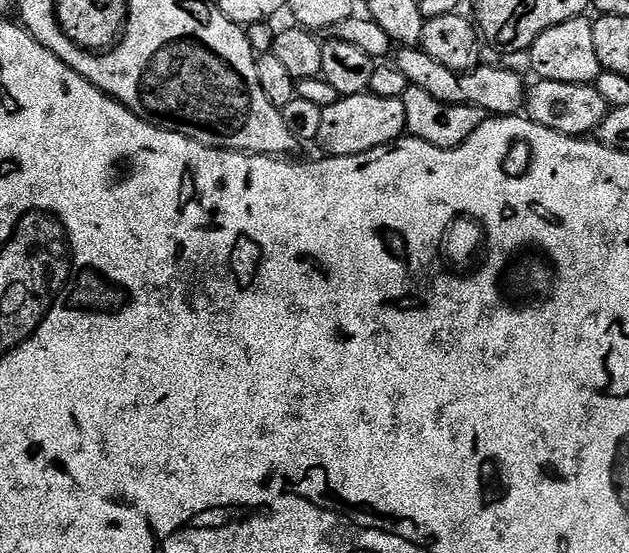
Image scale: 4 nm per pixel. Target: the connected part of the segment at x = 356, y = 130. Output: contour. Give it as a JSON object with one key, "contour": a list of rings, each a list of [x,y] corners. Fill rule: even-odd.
{"contour":[[[365,91],[354,95],[353,97],[341,97],[338,103],[330,103],[330,107],[322,109],[322,127],[318,130],[318,145],[319,148],[324,148],[323,152],[329,157],[345,157],[346,155],[358,155],[370,151],[374,147],[382,147],[383,145],[391,145],[405,136],[408,124],[406,123],[406,107],[401,99],[382,99],[378,95],[374,95],[371,91]]]}

